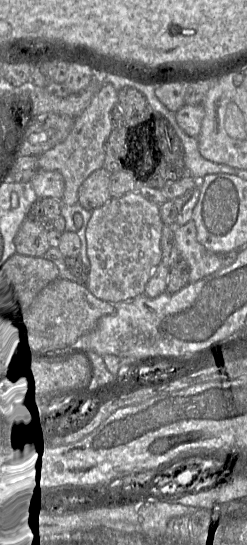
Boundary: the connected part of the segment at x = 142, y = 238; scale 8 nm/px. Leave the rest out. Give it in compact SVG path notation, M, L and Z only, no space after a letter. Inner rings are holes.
M132 192L111 198L93 211L88 211L79 204L62 204L60 215L65 219L65 232L76 233L81 247L86 247L90 265L87 269L79 255L68 258L57 247L50 247L42 258L58 269L59 278L86 286L96 298L112 304L144 294L153 271L162 262L161 240L165 226L158 205L147 201L139 192ZM75 214L81 214L83 218L79 229L74 226Z

